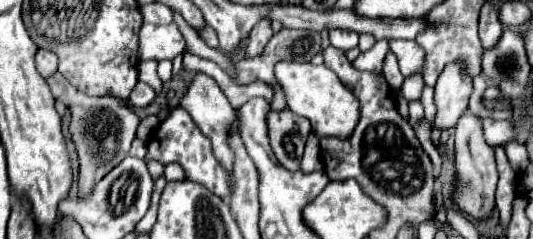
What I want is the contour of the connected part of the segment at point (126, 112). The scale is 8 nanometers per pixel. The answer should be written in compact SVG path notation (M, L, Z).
M52 73L50 77L46 77L46 83L50 85L52 95L72 111L70 133L72 133L72 139L76 143L78 157L80 157L80 177L78 177L80 193L78 195L86 195L92 191L94 183L98 183L108 171L112 171L128 155L128 149L130 149L132 139L136 137L140 119L130 107L126 107L128 101L114 99L114 97L82 95L76 87L72 87L58 73Z

